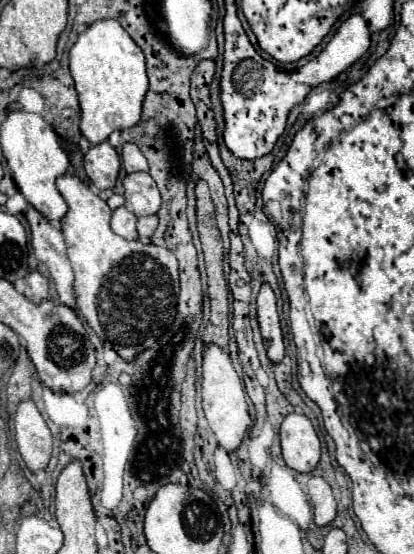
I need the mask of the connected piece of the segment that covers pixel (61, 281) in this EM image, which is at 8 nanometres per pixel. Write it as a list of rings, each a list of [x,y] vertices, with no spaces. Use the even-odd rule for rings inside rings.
[[[28,207],[26,219],[32,233],[32,249],[36,259],[46,263],[58,291],[58,301],[76,311],[76,293],[74,293],[74,273],[66,255],[64,235],[58,225],[48,223],[38,211]]]

